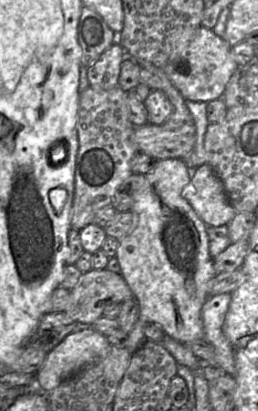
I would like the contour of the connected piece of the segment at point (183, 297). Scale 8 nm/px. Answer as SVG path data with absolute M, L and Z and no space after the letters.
M169 158L163 160L157 160L153 169L145 175L144 183L134 194L134 200L130 211L135 215L135 225L133 229L119 241L117 252L115 257L117 258L121 272L120 274L126 281L127 285L131 289L135 300L139 307L138 319L128 334L126 349L132 354L134 353L146 339L144 334L144 327L148 323L155 323L162 328L163 332L177 340L182 344L188 344L194 340L204 339L203 337L203 324L201 319L201 309L204 302L207 300L207 287L208 282L212 279L216 272L214 270L213 258L209 253L208 236L206 232L206 224L198 217L191 205L187 200L187 192L190 189L190 175L189 169L185 166L180 158Z

